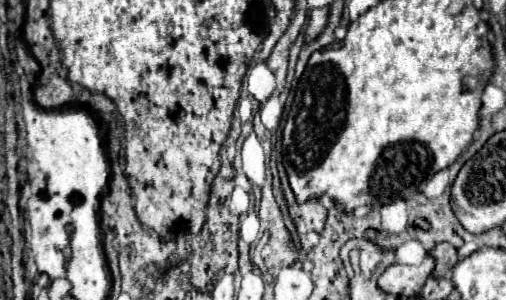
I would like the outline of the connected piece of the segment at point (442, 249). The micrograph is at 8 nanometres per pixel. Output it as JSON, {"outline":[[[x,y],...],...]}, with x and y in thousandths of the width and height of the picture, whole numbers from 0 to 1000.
{"outline":[[[881,807],[866,813],[850,840],[850,853],[862,867],[862,887],[858,887],[858,907],[854,907],[854,920],[862,920],[862,927],[885,927],[893,893],[897,893],[897,880],[905,873],[901,827],[893,813],[881,813]]]}

